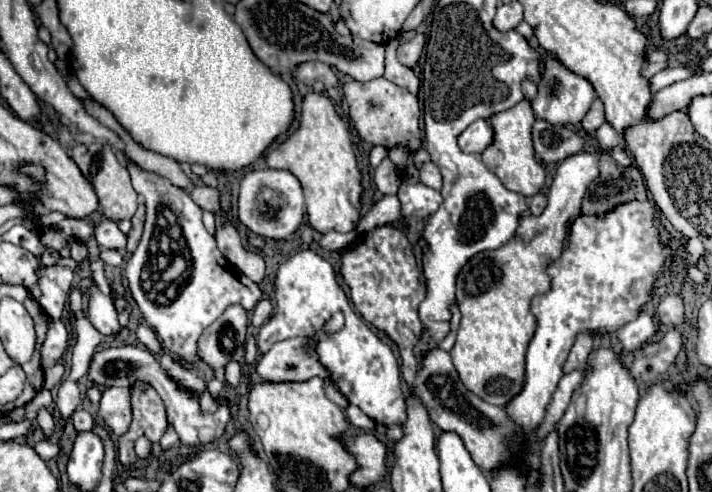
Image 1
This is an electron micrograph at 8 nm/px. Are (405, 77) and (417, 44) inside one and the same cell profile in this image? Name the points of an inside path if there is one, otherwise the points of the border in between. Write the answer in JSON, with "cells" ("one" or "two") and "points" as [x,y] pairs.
{"cells":"two","points":[[400,45],[396,51],[397,60],[403,66],[413,69]]}

